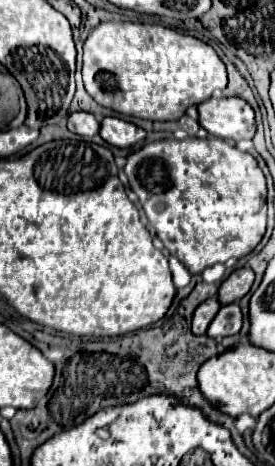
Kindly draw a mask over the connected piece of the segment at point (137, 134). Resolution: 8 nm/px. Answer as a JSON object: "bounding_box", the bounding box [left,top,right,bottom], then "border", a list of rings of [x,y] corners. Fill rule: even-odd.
{"bounding_box":[101,116,147,148],"border":[[[109,116],[101,122],[101,138],[117,148],[135,148],[145,140],[147,132],[133,122]]]}

